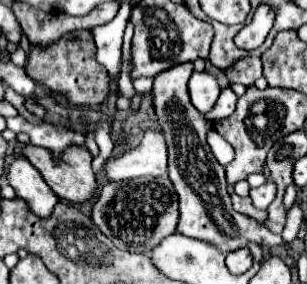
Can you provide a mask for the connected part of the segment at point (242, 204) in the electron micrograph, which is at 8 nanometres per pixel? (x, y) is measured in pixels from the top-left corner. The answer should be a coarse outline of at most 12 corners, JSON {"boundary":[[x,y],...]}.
{"boundary":[[232,197],[234,211],[250,215],[256,221],[266,221],[250,199]]}

